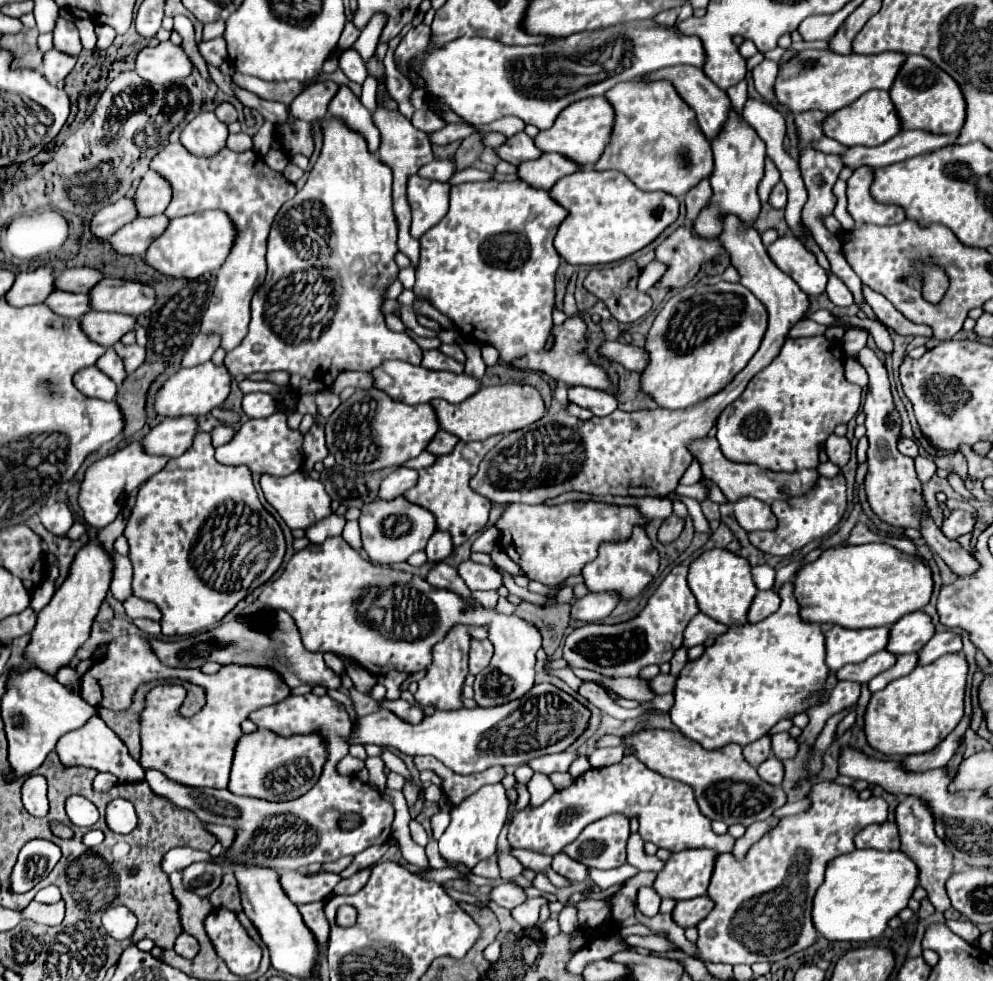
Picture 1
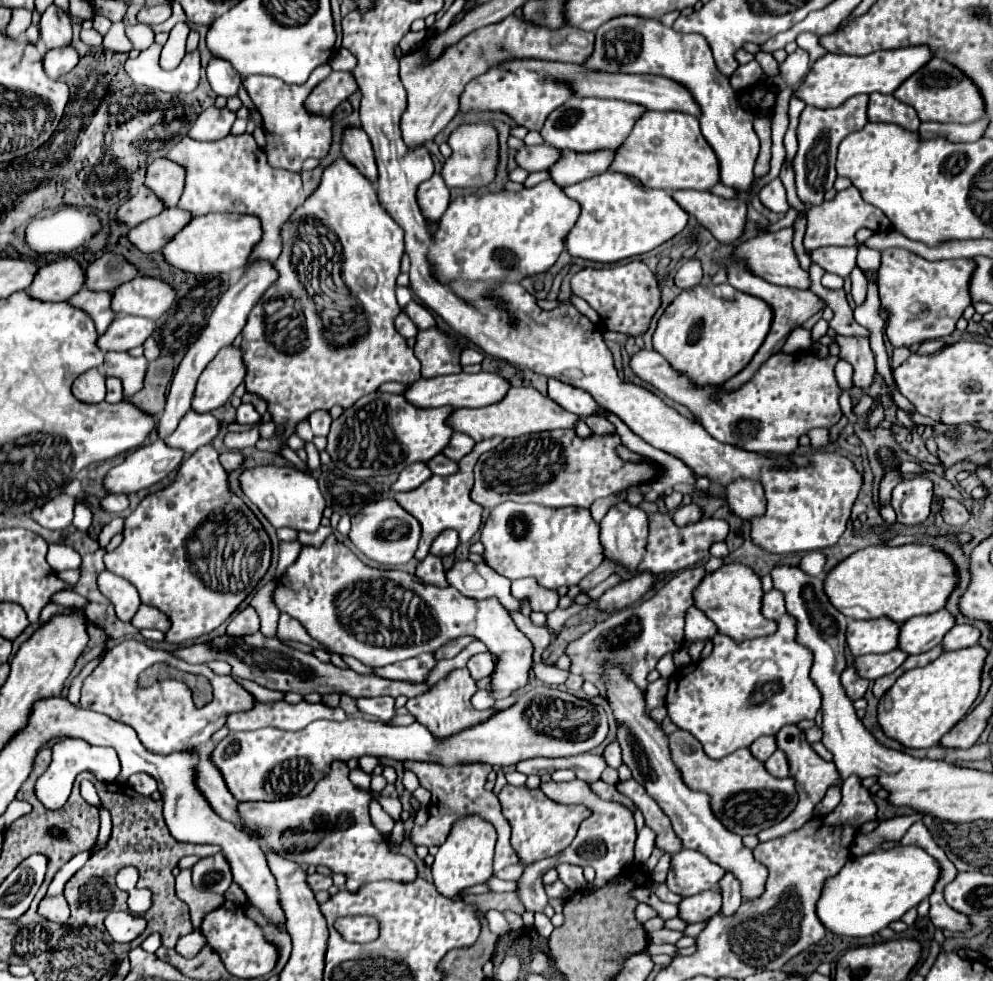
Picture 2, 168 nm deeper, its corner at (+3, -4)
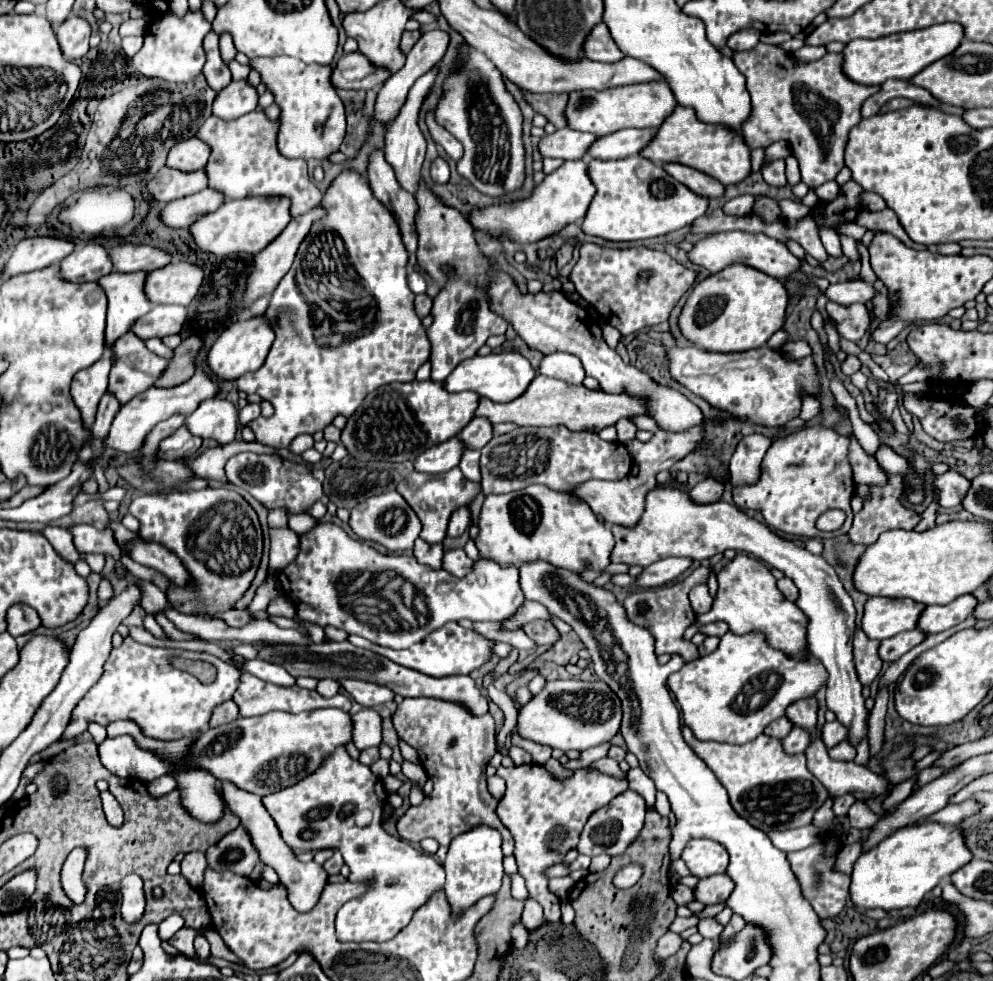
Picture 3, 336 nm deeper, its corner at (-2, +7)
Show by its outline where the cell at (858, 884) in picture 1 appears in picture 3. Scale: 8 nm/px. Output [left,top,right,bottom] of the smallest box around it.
[850,822,972,910]

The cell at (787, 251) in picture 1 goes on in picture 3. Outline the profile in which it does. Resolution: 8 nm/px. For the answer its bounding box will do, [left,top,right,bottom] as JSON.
[688,230,800,278]

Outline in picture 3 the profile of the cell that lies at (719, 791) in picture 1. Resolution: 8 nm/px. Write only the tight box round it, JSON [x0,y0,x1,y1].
[686,728,828,832]

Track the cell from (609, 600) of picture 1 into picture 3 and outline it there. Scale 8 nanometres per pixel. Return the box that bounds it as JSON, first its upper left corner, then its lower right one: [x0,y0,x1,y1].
[638,558,694,588]

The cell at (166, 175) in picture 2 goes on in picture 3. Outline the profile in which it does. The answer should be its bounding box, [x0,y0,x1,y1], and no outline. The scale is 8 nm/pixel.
[168,138,210,172]

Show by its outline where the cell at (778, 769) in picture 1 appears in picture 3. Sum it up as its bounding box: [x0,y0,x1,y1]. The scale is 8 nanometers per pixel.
[782,728,812,752]

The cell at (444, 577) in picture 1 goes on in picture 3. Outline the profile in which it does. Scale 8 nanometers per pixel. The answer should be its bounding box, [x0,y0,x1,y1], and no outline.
[414,540,442,568]

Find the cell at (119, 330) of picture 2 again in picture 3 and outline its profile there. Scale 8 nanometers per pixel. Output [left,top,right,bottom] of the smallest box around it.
[132,306,188,338]

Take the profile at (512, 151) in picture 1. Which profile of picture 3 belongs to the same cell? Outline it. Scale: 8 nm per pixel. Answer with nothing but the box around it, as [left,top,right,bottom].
[540,128,598,160]

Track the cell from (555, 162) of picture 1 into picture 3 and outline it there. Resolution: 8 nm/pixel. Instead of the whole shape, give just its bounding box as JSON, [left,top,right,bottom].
[588,128,656,160]

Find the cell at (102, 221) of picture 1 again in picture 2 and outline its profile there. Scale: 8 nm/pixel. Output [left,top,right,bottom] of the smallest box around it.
[117,185,165,227]

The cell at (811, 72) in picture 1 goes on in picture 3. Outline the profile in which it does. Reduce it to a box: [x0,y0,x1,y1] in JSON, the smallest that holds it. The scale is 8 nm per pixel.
[844,22,964,84]

